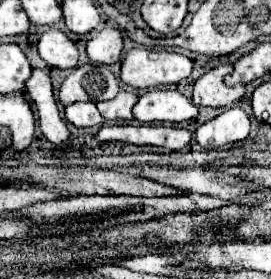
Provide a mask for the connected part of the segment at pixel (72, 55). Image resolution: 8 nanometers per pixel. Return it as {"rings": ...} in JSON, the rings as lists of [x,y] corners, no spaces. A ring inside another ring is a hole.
{"rings":[[[48,29],[38,43],[38,53],[46,61],[48,67],[56,69],[72,69],[78,65],[78,49],[74,41],[60,29]]]}

